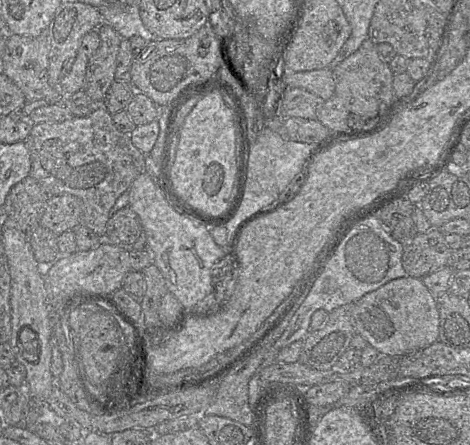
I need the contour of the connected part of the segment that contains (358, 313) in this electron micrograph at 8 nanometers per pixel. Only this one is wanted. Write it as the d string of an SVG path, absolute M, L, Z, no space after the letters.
M422 279L391 280L352 304L353 328L382 355L403 356L422 350L439 340L439 312L436 297Z

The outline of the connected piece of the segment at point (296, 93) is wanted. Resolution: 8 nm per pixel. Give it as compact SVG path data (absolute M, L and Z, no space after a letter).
M285 87L276 107L279 118L297 117L309 120L316 119L316 109L324 101L313 93L294 87Z

